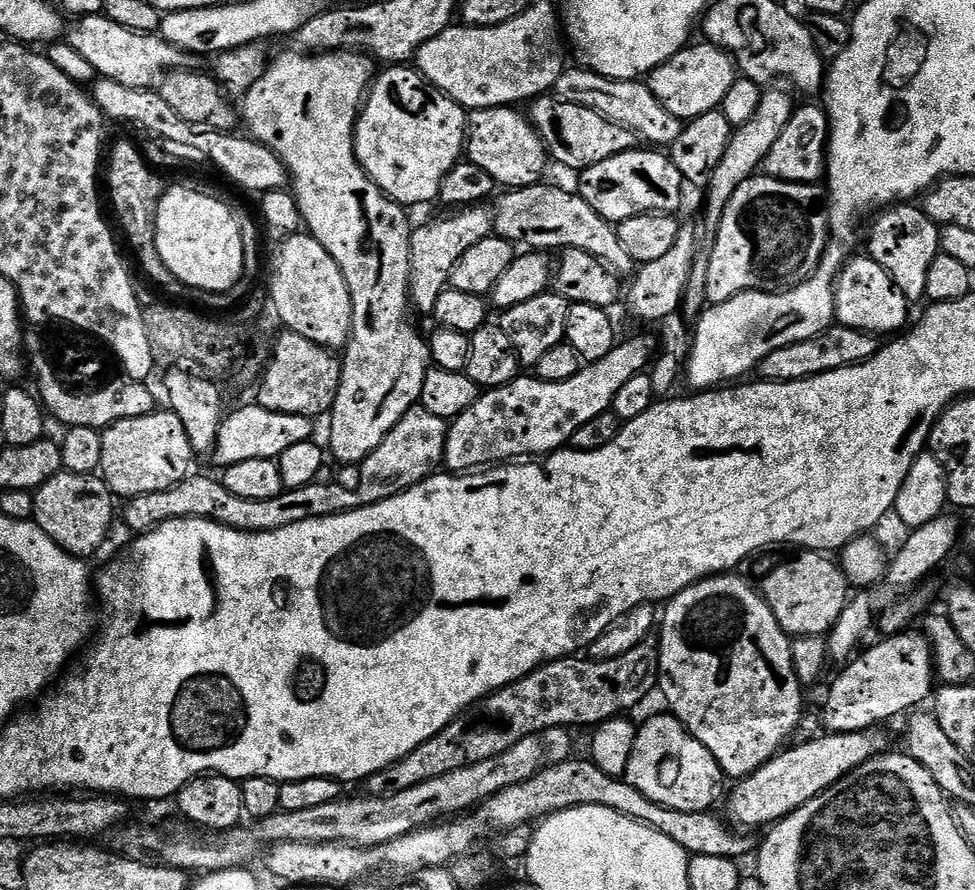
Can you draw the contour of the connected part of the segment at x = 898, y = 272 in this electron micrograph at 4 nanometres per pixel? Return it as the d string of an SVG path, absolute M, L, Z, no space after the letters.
M901 202L889 207L881 211L872 222L872 229L868 232L867 255L878 262L878 266L882 266L890 278L894 278L898 290L902 290L909 302L923 301L927 297L926 284L931 267L941 253L940 225L926 215L923 207L912 202Z

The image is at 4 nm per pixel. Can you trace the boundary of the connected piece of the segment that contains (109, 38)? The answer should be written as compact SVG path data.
M106 15L82 16L73 24L76 25L69 30L68 36L66 32L66 43L94 66L97 77L113 80L127 88L151 89L164 73L193 67L192 53L166 42L159 34L126 30L126 26L118 26L118 22Z

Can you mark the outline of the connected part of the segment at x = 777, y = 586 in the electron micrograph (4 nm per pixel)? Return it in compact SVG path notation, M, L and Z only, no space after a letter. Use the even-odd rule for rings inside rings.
M811 550L799 554L801 556L770 569L758 583L758 591L770 606L774 618L778 618L778 626L782 626L789 637L827 637L848 604L849 582L844 577L843 567L837 561L835 564L831 555Z

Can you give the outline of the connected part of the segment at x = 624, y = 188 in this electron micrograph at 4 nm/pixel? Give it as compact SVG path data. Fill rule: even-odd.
M648 150L652 152L627 152L618 154L614 158L606 158L606 162L598 162L598 166L590 166L579 173L579 196L594 210L603 220L619 222L629 220L635 216L645 216L647 212L662 212L665 214L679 213L680 199L684 196L686 181L674 166L671 155L660 150Z

